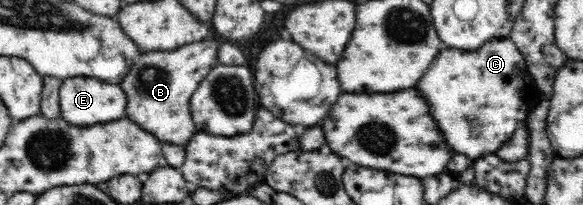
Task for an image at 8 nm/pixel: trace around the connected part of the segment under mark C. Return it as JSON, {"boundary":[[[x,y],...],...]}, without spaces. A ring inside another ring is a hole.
{"boundary":[[[507,37],[490,39],[475,51],[457,51],[455,48],[441,51],[435,63],[417,83],[417,91],[427,99],[431,107],[431,115],[443,133],[442,138],[450,149],[453,149],[453,153],[461,153],[473,161],[489,153],[496,153],[509,138],[525,126],[529,113],[539,107],[541,100],[537,84],[529,73],[523,54],[515,42]],[[471,118],[477,118],[479,123],[483,123],[481,131],[471,131],[471,127],[477,126],[469,121]]]}

